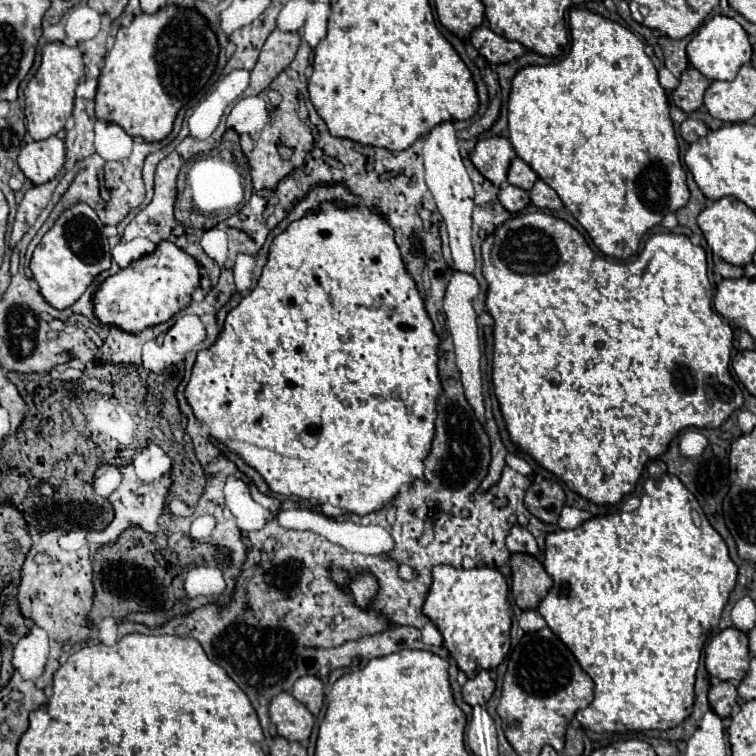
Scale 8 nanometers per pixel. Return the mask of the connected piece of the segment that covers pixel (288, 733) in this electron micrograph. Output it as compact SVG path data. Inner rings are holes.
M282 692L278 694L272 702L270 702L270 722L276 726L278 736L290 740L290 742L304 742L310 738L312 726L314 726L314 718L312 714L304 708L304 704L300 704L292 694Z

